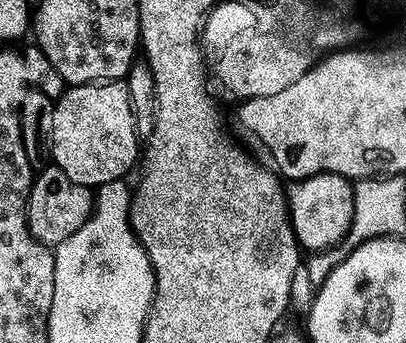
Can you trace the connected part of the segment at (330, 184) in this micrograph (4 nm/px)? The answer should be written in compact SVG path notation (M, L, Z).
M318 173L312 177L304 178L295 184L293 195L289 196L289 217L292 220L292 229L295 231L296 240L309 252L321 252L333 248L339 240L342 241L348 232L348 227L353 217L353 191L351 180L336 173Z

